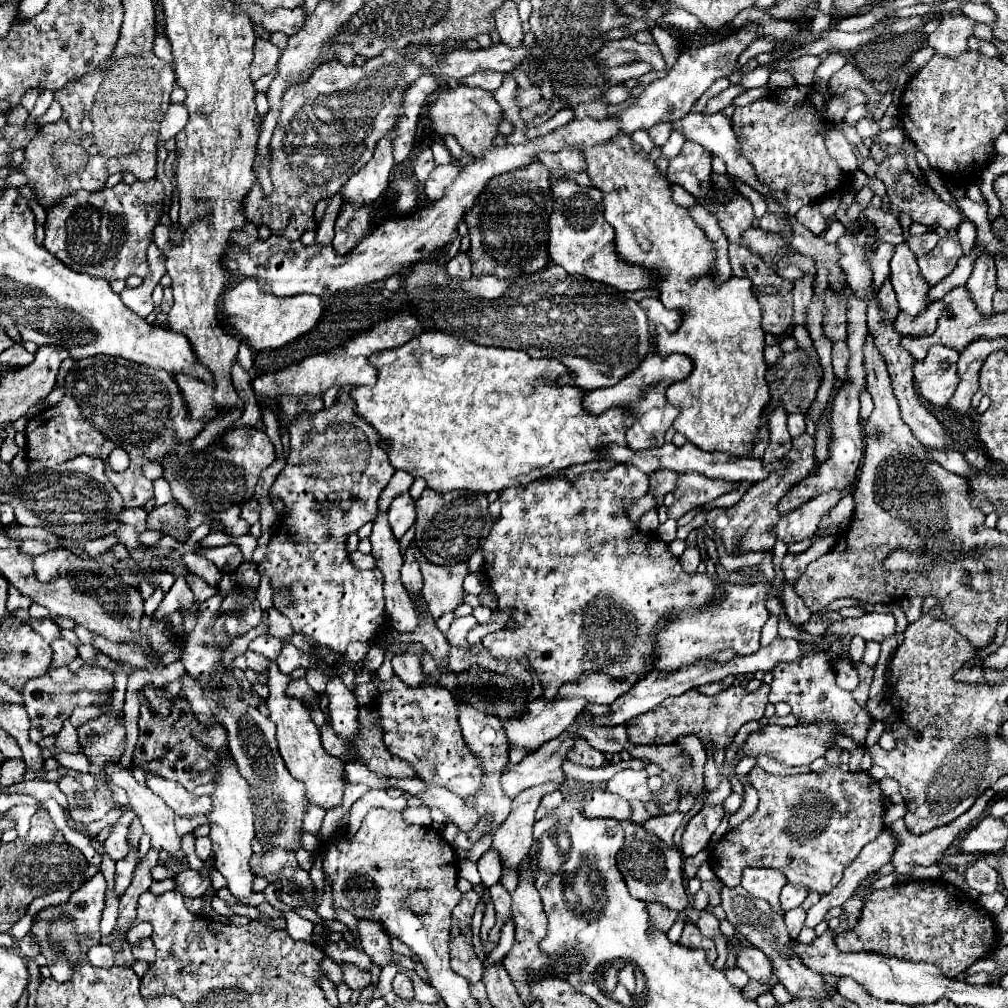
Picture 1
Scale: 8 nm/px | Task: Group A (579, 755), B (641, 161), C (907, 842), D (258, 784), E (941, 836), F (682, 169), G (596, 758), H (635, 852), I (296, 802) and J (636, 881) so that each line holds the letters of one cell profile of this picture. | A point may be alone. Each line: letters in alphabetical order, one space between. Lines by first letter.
A G
B
C E
D I
F
H J

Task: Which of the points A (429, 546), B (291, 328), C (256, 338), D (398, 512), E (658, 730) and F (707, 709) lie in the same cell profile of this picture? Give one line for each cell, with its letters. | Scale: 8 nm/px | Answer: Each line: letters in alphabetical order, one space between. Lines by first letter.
A
B C
D
E F

